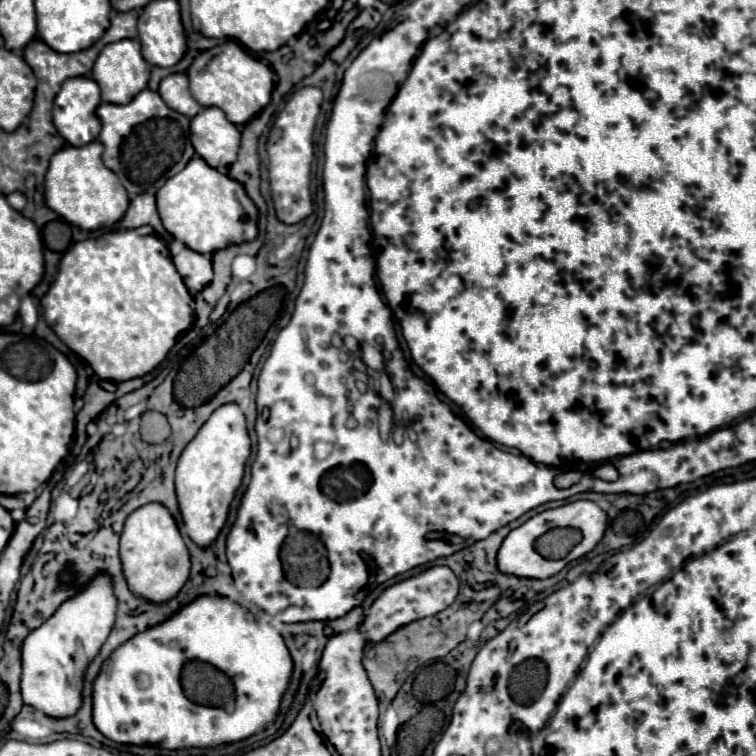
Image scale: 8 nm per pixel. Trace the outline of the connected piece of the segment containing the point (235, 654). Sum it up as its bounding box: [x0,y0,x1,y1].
[93,595,293,749]

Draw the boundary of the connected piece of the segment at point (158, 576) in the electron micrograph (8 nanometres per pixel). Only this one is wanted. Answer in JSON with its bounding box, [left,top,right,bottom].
[121,503,191,603]

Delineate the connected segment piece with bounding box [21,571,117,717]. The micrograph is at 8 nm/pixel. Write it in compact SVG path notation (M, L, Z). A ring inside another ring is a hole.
M99 571L81 591L63 601L41 627L33 629L21 647L23 703L43 711L49 717L73 715L81 707L83 673L105 643L115 623L115 611L117 597L113 579Z

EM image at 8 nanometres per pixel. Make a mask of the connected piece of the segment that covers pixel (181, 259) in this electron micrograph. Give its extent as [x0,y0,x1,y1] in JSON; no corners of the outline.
[173,247,213,295]

